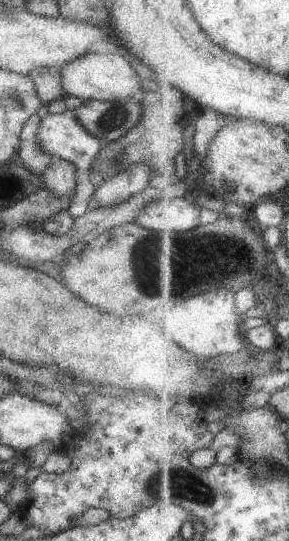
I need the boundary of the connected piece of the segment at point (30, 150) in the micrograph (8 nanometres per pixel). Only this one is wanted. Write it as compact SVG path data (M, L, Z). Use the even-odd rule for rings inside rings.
M36 114L24 121L24 126L19 132L20 142L17 146L16 156L22 162L22 166L26 166L26 170L41 176L53 158L56 157L44 152L38 146L37 138L35 137L38 127L39 118Z

